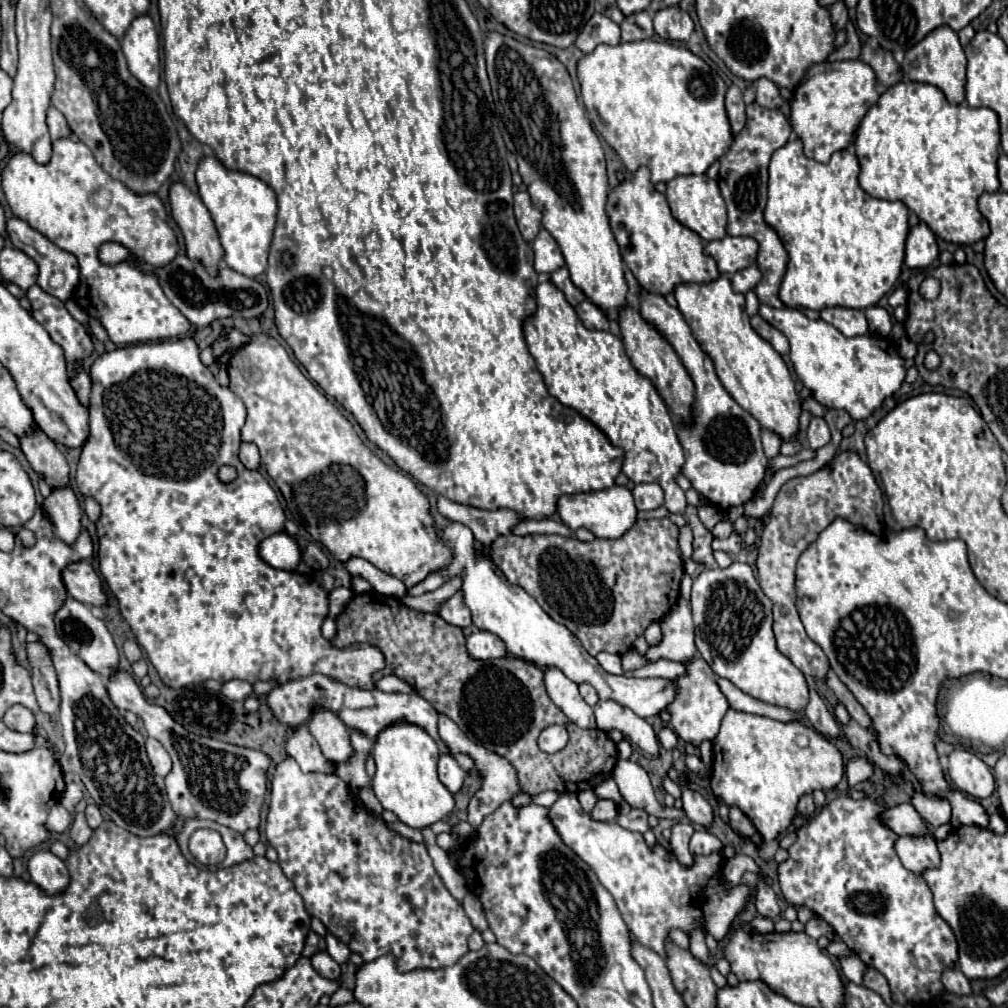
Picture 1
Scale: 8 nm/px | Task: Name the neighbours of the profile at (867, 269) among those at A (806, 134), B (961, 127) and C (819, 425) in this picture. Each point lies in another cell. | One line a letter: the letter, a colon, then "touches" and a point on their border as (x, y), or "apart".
A: touches (814, 158)
B: touches (870, 194)
C: apart

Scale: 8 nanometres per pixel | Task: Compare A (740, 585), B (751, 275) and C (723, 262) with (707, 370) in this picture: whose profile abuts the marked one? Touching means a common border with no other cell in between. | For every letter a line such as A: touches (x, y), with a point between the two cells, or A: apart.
A: apart
B: apart
C: apart

